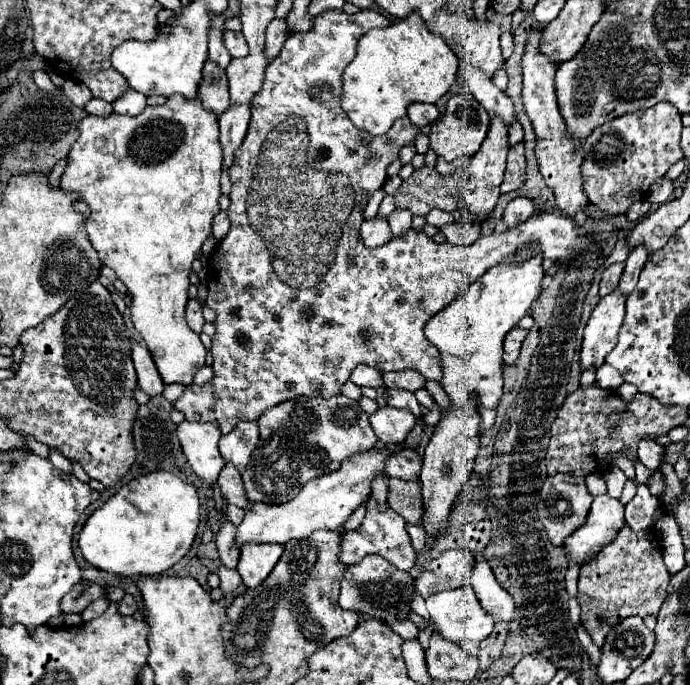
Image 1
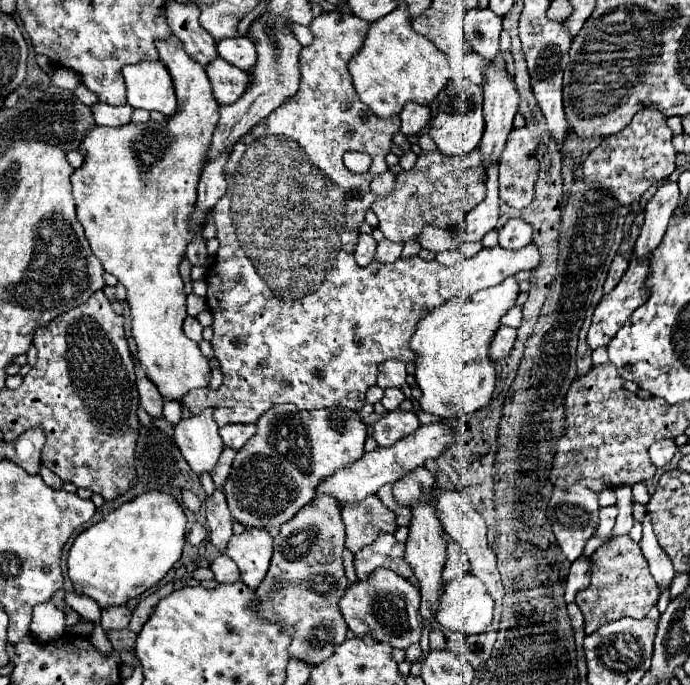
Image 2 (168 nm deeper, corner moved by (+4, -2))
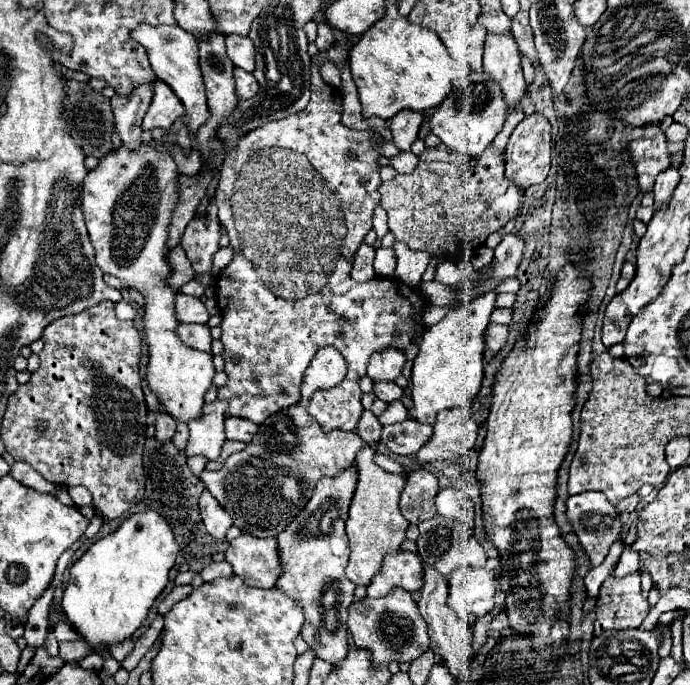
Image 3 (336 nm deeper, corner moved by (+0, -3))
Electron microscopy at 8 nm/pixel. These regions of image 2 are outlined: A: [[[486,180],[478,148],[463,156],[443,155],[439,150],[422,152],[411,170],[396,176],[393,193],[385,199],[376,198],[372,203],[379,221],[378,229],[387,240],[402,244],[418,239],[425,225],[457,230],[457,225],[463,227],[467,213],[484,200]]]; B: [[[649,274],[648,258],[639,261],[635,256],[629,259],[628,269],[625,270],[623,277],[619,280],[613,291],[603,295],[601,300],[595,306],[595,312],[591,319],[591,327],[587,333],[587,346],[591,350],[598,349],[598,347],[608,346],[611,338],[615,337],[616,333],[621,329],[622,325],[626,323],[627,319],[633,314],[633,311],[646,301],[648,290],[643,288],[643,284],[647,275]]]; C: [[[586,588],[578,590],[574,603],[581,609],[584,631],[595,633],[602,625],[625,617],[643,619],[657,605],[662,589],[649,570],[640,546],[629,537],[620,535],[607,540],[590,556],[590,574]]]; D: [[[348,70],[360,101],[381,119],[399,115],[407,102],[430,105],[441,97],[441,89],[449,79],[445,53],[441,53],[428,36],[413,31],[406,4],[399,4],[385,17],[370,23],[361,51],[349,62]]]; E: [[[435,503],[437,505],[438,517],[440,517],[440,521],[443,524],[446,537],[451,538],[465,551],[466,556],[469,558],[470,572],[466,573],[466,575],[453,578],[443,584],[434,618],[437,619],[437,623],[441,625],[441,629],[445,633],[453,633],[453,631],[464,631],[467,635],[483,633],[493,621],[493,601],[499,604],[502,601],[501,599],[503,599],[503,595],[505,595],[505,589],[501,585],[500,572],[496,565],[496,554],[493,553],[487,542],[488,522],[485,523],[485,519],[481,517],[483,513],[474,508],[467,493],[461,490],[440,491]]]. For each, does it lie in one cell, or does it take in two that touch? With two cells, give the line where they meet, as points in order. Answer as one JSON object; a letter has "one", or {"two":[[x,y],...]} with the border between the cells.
{"A":"one","B":"one","C":"one","D":"one","E":{"two":[[469,573],[482,583],[492,601]]}}

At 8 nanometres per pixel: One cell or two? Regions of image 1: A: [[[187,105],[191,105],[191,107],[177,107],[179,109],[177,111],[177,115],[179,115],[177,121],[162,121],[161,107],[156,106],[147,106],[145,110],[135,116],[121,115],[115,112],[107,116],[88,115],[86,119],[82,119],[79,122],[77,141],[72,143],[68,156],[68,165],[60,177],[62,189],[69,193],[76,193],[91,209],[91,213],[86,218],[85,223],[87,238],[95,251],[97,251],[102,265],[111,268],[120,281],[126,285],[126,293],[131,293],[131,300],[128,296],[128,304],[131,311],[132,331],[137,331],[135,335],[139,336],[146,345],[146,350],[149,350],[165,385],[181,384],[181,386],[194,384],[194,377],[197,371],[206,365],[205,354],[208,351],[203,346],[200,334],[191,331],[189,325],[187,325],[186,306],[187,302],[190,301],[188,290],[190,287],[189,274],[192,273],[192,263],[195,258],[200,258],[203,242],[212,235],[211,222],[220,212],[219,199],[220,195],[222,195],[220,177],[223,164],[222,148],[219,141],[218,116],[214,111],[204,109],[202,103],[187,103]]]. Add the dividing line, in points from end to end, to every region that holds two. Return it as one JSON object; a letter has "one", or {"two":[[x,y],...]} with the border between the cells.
{"A":"one"}

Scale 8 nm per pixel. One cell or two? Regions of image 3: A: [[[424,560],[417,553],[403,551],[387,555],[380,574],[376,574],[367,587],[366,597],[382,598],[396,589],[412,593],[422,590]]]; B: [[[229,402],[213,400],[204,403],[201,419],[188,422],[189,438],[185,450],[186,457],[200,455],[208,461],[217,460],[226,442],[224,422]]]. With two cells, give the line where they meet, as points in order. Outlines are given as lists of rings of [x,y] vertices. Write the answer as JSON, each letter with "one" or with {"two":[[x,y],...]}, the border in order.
{"A":"one","B":"one"}

